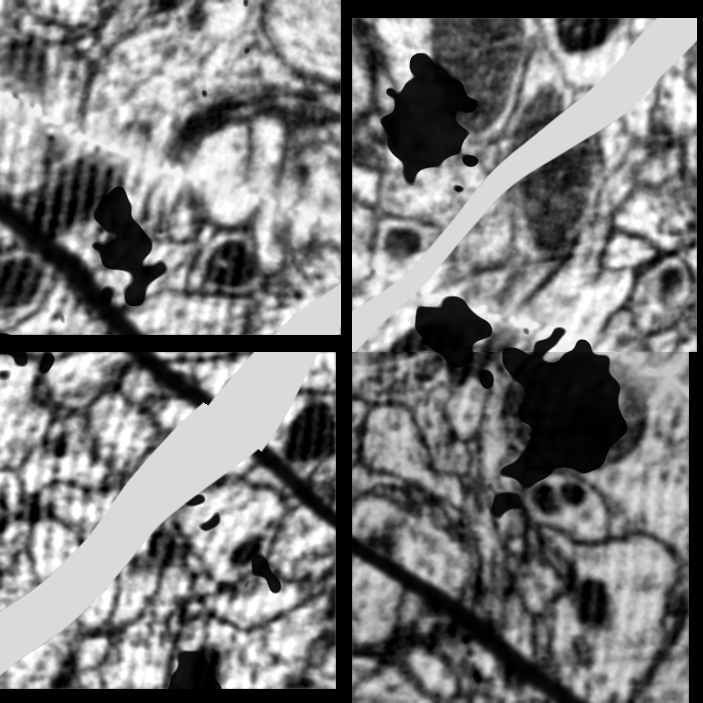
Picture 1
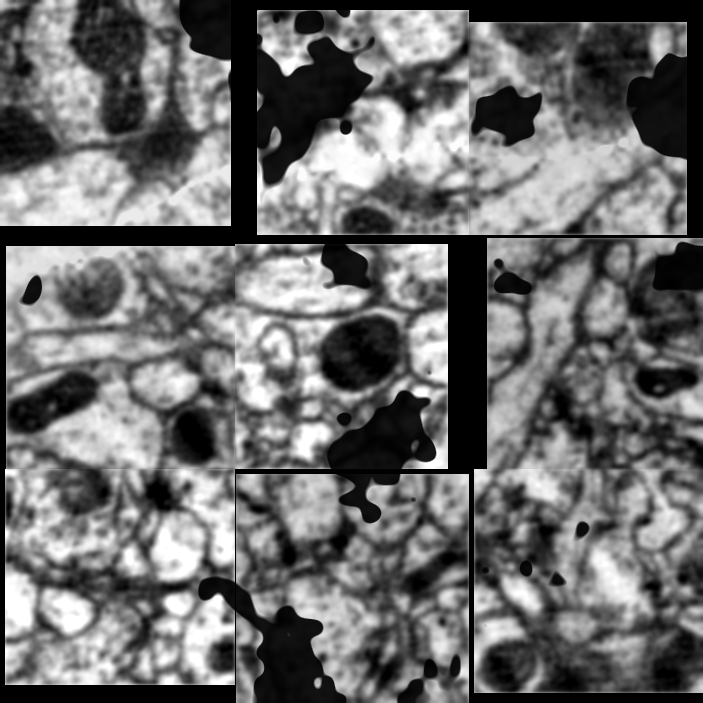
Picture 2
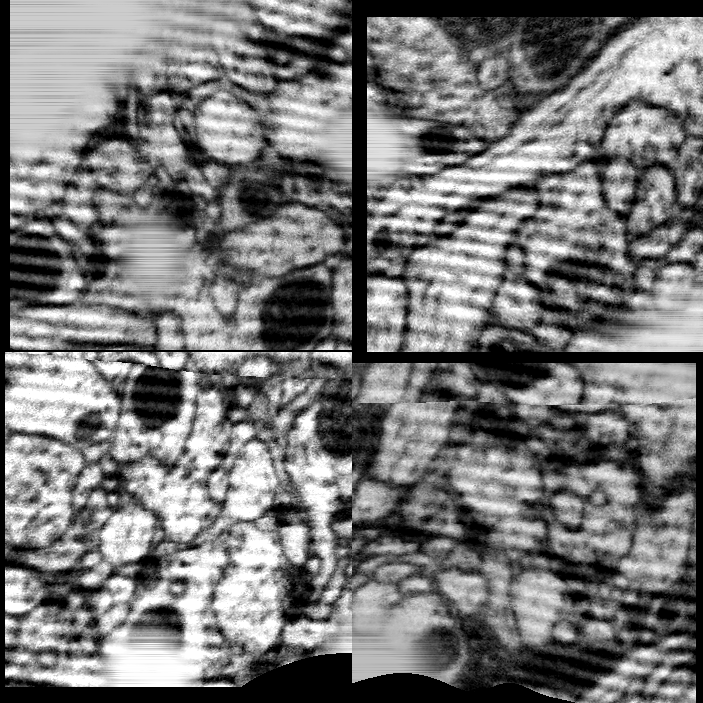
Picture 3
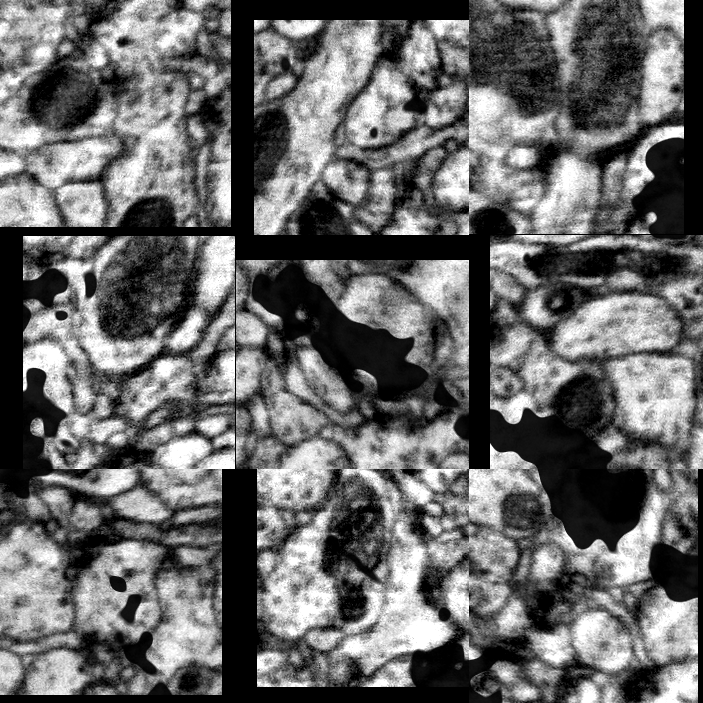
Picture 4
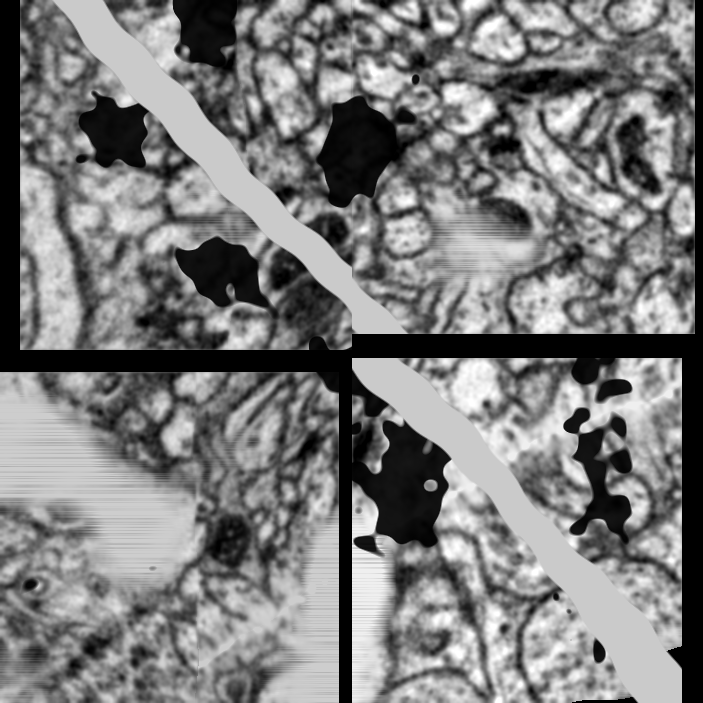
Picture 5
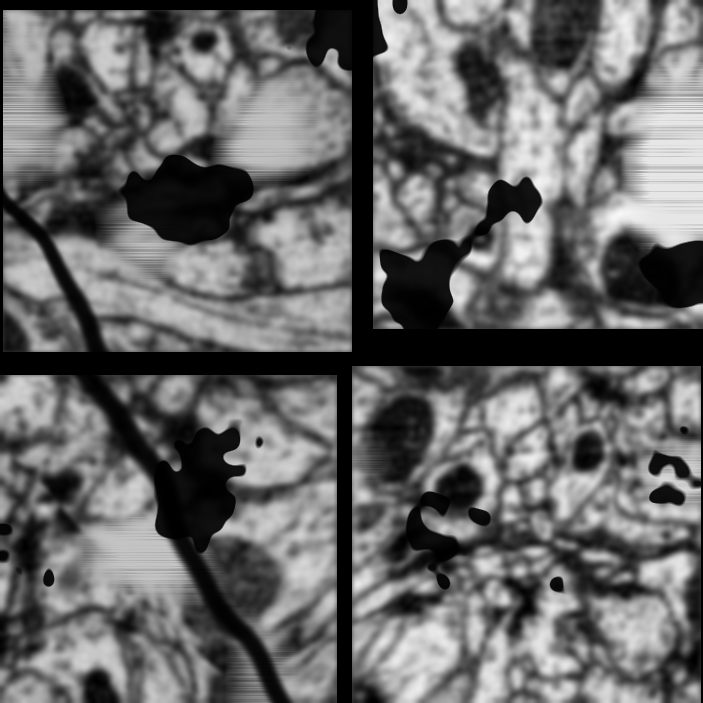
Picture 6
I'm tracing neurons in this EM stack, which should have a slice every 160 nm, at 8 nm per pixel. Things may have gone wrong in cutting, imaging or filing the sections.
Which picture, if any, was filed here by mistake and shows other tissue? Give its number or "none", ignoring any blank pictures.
5

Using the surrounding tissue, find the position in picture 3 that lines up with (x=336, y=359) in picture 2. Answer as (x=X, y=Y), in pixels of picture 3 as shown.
(x=278, y=323)

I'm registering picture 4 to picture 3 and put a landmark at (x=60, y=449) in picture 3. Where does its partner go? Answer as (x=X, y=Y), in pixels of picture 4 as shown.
(x=498, y=530)

